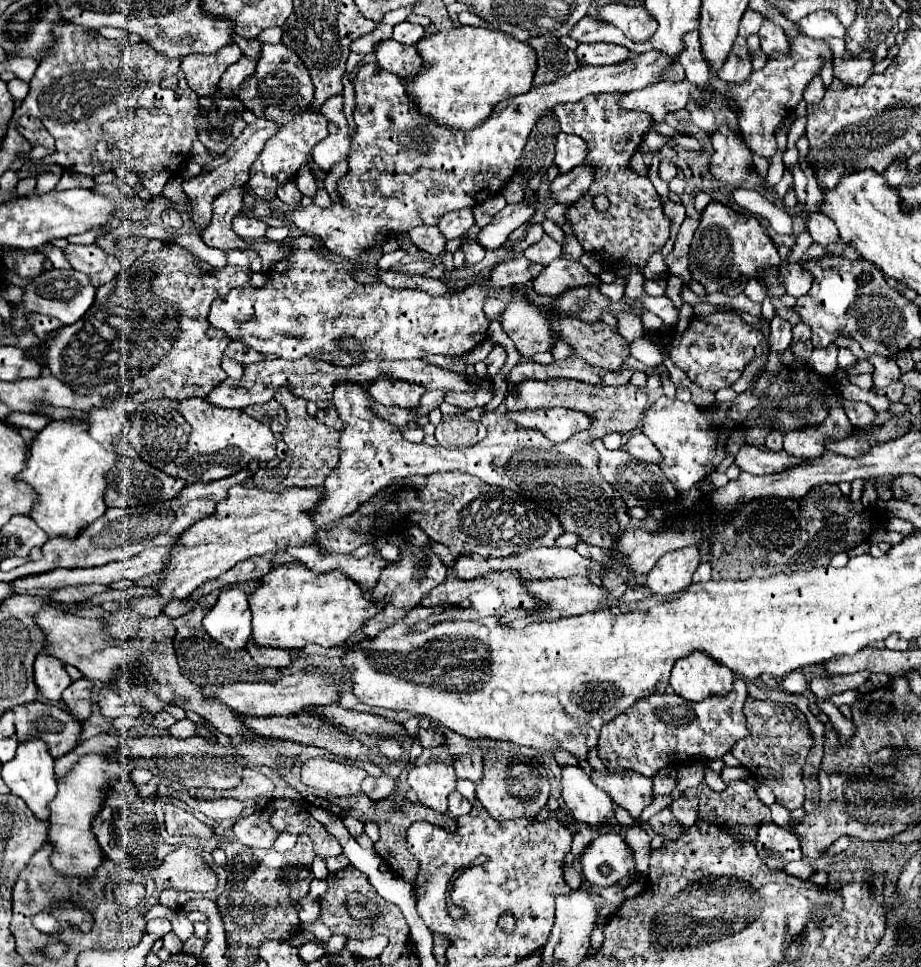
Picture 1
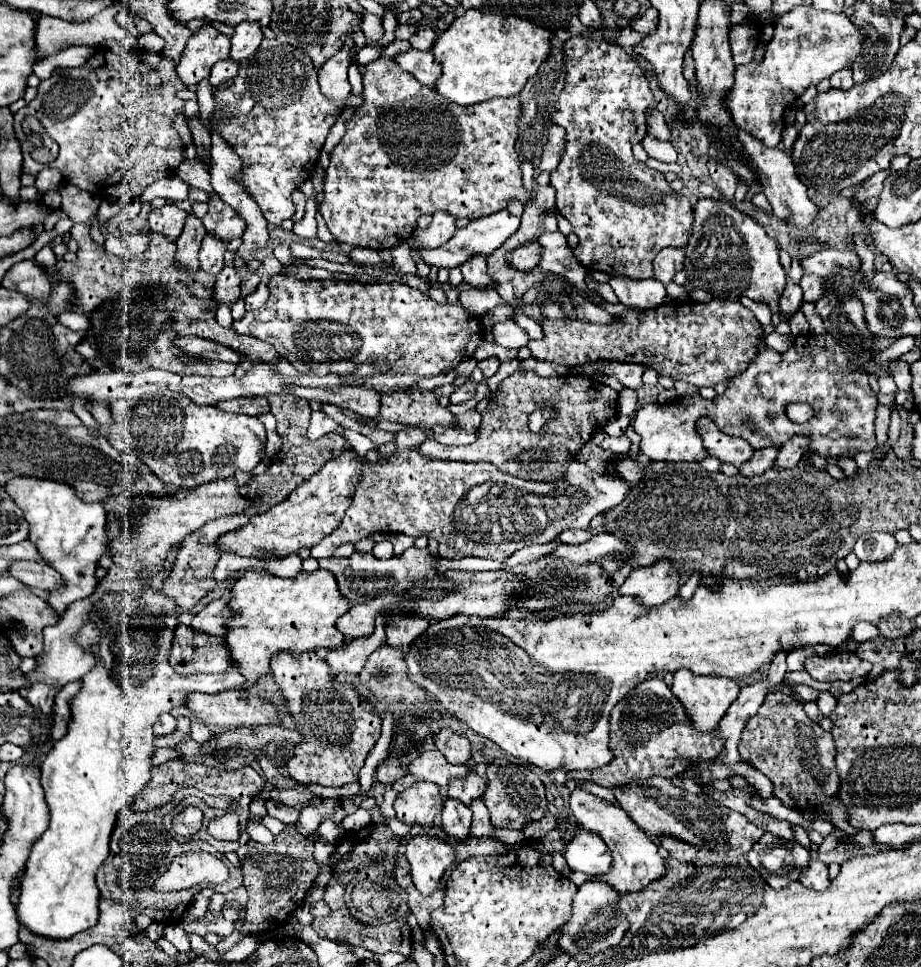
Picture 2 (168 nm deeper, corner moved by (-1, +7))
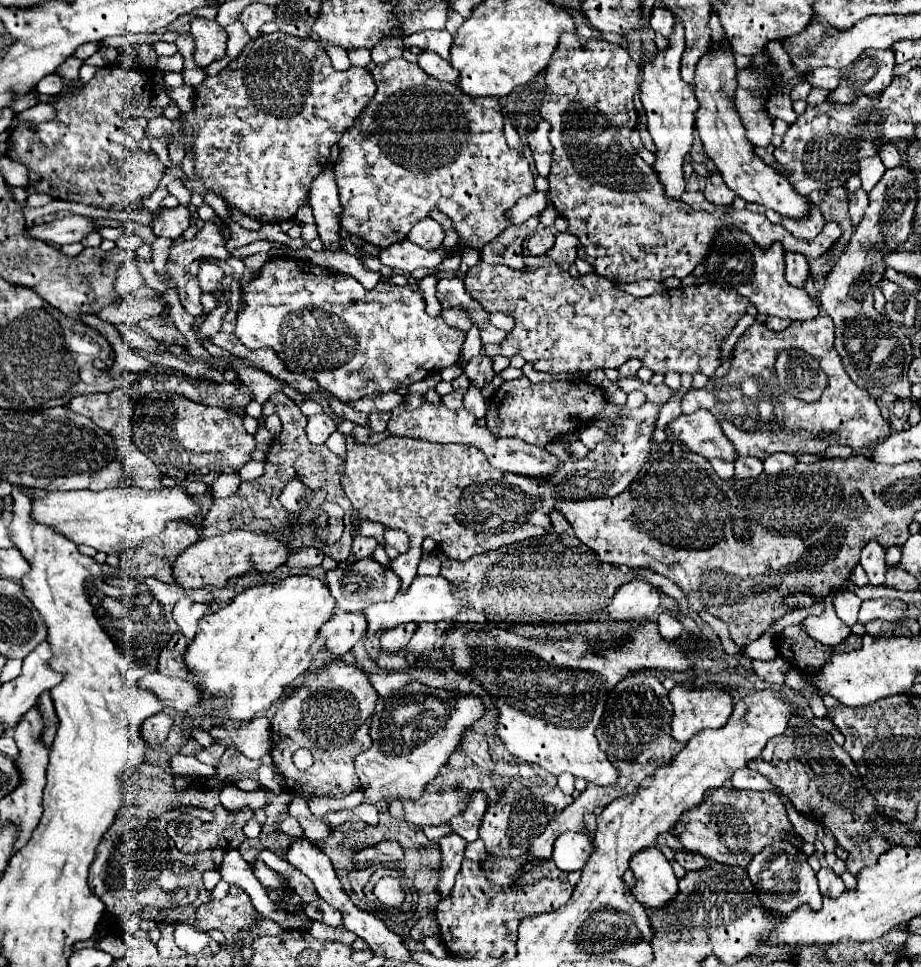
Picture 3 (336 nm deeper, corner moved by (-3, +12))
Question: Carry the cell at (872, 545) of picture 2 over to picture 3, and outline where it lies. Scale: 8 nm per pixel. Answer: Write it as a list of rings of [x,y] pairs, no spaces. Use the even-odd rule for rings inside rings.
[[[877,540],[867,542],[865,548],[861,550],[861,566],[865,568],[865,572],[869,576],[869,584],[873,584],[873,586],[885,584],[885,572],[887,572],[885,548]]]

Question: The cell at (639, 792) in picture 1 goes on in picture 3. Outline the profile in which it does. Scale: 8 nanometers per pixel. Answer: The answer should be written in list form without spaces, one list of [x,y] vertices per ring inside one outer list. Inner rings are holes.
[[[721,786],[717,790],[709,790],[701,806],[695,806],[681,814],[681,818],[671,830],[671,836],[681,842],[687,850],[699,852],[705,858],[729,866],[747,868],[751,858],[761,852],[767,844],[785,838],[785,830],[791,830],[791,822],[777,796],[773,796],[771,792],[737,788],[727,790]]]

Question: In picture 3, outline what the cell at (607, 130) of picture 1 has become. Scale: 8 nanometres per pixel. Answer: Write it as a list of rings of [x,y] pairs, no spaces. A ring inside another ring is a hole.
[[[561,34],[559,46],[547,66],[547,88],[541,106],[541,118],[551,124],[549,140],[553,144],[553,166],[549,174],[549,200],[557,208],[559,216],[569,222],[569,232],[579,238],[579,258],[589,260],[597,274],[605,278],[619,278],[621,282],[637,282],[637,280],[659,280],[665,278],[685,278],[693,272],[705,250],[709,250],[709,242],[713,242],[713,230],[721,226],[721,222],[729,222],[733,226],[741,226],[757,246],[771,246],[773,242],[781,242],[787,252],[799,252],[807,258],[817,258],[825,254],[841,236],[841,228],[835,222],[827,222],[823,232],[813,240],[801,240],[789,234],[781,224],[773,224],[765,214],[755,214],[749,210],[733,210],[729,218],[721,218],[721,214],[699,214],[687,206],[679,198],[671,198],[665,194],[665,186],[657,178],[653,166],[645,164],[639,152],[631,146],[631,132],[635,130],[639,116],[633,106],[633,96],[639,92],[639,74],[641,66],[631,60],[629,52],[619,44],[611,44],[603,38],[591,36],[583,38],[579,34]]]

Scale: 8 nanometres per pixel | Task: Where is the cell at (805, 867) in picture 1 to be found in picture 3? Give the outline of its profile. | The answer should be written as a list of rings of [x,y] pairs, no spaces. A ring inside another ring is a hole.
[[[821,868],[817,872],[817,880],[819,880],[819,890],[823,896],[833,896],[839,898],[845,892],[845,884],[843,880],[831,870],[831,868]]]

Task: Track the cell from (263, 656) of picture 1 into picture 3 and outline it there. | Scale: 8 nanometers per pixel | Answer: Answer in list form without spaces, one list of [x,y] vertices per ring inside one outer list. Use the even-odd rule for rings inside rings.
[[[341,658],[334,659],[323,668],[309,670],[309,690],[295,688],[281,702],[271,722],[271,756],[279,772],[285,776],[287,788],[305,790],[317,796],[347,796],[357,790],[359,778],[355,772],[355,756],[373,746],[369,726],[377,700],[379,694],[371,686],[367,674]],[[299,748],[313,752],[313,774],[307,774],[293,764],[293,754]]]

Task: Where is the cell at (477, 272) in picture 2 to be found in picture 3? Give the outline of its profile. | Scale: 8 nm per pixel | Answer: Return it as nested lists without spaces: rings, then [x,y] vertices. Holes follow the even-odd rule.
[[[481,260],[465,272],[463,282],[467,292],[487,312],[499,310],[517,320],[505,342],[485,344],[482,354],[490,358],[521,354],[525,362],[533,362],[535,370],[549,374],[587,374],[595,368],[617,368],[629,358],[637,358],[657,374],[679,372],[695,376],[701,372],[711,376],[721,364],[721,344],[747,312],[749,304],[747,298],[707,282],[635,298],[615,290],[599,274],[573,278],[561,266],[511,270]]]

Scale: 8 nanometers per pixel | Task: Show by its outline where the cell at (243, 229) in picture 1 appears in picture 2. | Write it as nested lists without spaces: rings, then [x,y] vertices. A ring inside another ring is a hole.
[[[219,195],[209,197],[209,211],[203,217],[205,231],[209,235],[215,235],[215,239],[227,243],[231,239],[239,239],[243,235],[245,221],[237,215],[235,209],[231,209],[227,203],[219,199]]]

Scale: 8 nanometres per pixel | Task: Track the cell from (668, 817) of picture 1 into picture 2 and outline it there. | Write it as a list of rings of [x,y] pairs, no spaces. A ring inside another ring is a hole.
[[[661,837],[661,845],[667,849],[667,853],[675,859],[679,859],[681,863],[689,863],[697,857],[697,847],[691,847],[689,843],[683,843],[679,839],[673,839],[673,837]]]

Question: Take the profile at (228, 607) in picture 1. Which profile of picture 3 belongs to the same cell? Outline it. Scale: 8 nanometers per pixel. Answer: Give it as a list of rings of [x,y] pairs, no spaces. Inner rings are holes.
[[[181,598],[177,602],[177,608],[173,610],[173,618],[179,624],[179,630],[183,632],[187,642],[191,642],[197,636],[197,626],[203,618],[203,604],[193,602],[191,598]]]

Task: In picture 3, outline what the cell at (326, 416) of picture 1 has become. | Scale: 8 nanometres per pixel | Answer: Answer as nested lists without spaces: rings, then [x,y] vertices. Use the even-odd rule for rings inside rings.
[[[315,414],[309,418],[309,424],[307,424],[307,438],[313,442],[313,444],[323,444],[331,432],[335,432],[337,426],[335,422],[325,414]]]

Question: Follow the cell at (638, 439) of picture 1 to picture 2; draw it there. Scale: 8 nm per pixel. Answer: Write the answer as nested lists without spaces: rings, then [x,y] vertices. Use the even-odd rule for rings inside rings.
[[[621,435],[621,437],[605,437],[605,439],[599,443],[599,447],[601,447],[601,449],[607,449],[607,451],[611,451],[611,453],[625,455],[625,453],[629,451],[629,447],[631,447],[631,441],[629,441],[625,435]]]

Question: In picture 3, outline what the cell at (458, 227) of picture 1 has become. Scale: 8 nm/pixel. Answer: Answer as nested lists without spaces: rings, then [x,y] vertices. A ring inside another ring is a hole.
[[[425,218],[421,222],[417,222],[411,232],[407,234],[407,240],[413,242],[413,244],[419,244],[423,248],[437,248],[445,238],[445,230],[441,228],[439,222],[431,220],[431,218]]]

